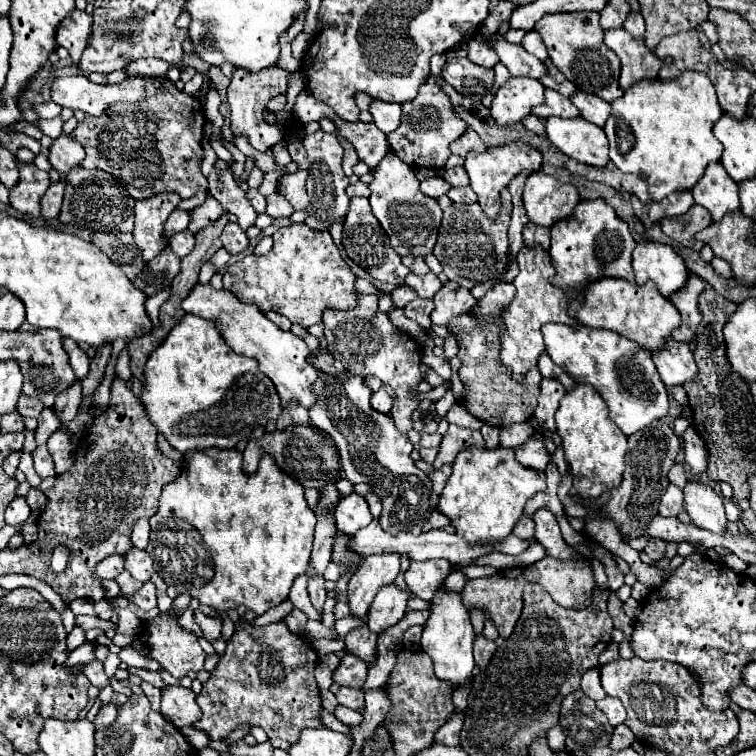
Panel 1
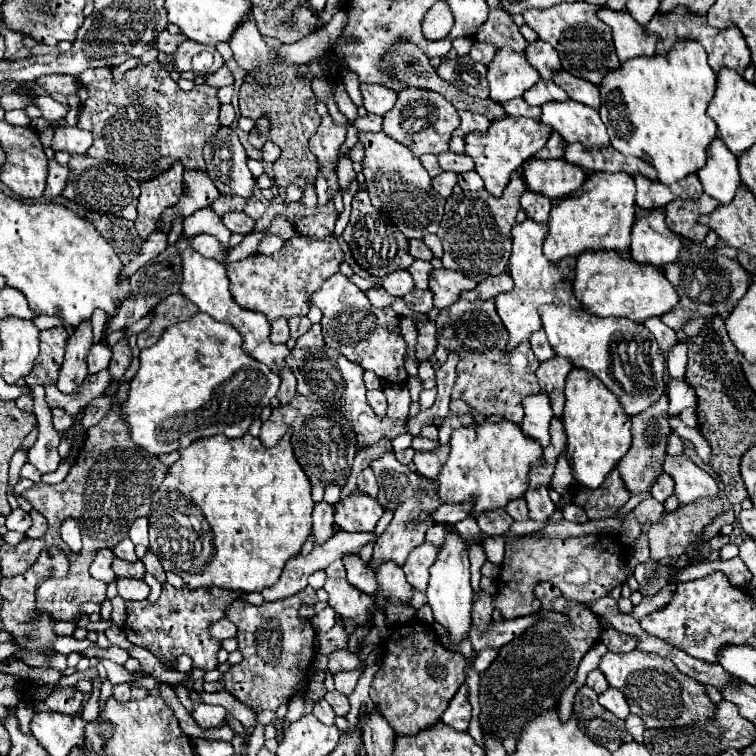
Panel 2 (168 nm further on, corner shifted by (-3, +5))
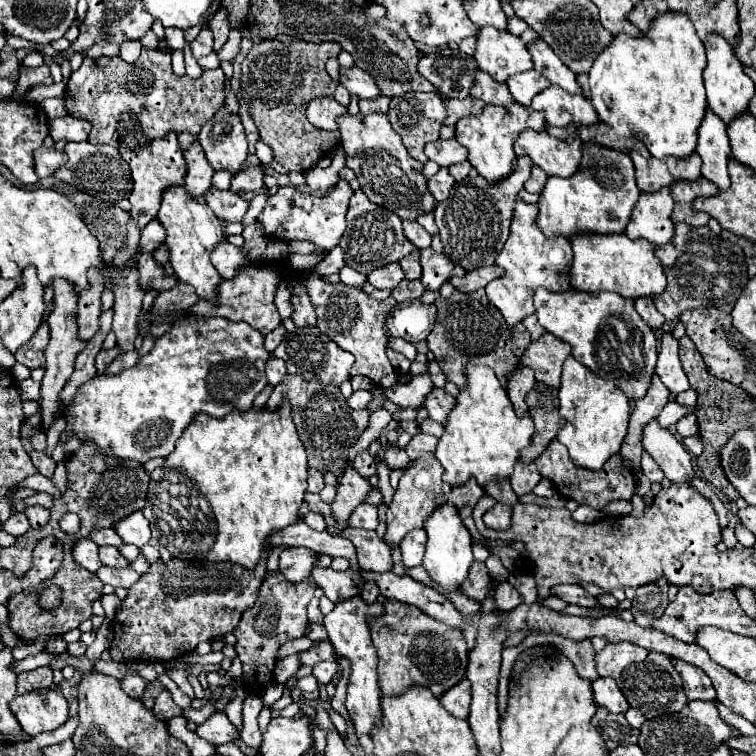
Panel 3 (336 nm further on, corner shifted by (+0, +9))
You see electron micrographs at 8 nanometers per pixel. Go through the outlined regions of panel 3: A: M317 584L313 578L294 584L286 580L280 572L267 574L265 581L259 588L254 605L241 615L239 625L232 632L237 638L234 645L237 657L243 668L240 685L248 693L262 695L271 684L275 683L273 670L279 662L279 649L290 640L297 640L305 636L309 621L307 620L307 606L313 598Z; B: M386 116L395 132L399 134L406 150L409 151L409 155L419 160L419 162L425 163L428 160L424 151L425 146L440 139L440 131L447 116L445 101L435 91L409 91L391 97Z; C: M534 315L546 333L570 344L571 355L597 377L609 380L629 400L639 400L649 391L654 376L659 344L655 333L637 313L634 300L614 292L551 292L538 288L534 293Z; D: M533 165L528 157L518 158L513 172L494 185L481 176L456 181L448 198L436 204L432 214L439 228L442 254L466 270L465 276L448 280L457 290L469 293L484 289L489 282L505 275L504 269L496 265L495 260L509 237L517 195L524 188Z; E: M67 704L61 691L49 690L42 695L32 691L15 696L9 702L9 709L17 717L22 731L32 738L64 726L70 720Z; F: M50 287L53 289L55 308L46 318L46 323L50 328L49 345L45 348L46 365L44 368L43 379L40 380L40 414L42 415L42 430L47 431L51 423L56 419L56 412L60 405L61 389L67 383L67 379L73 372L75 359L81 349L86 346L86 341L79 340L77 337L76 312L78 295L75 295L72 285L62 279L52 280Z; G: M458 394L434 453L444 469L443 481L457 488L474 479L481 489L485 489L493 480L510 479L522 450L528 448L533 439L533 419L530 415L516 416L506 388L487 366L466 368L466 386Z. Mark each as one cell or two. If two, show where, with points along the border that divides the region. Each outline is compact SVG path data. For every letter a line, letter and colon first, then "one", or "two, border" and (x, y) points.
A: one
B: one
C: one
D: two, border (495, 265), (484, 265), (466, 272)
E: one
F: one
G: one

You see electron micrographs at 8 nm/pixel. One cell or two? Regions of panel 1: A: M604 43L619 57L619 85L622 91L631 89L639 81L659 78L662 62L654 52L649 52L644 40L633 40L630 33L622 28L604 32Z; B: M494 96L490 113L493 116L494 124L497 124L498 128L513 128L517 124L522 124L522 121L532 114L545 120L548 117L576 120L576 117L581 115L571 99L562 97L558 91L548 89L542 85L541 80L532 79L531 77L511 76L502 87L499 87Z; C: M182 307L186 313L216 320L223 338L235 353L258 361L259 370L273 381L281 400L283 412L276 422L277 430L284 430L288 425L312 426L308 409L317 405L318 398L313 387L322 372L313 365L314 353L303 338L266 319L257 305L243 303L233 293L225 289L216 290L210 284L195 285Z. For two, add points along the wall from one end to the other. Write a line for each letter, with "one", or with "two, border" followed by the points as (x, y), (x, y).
A: one
B: two, border (546, 88), (543, 91), (544, 102), (534, 107), (531, 110), (532, 113)
C: two, border (283, 408), (297, 403), (307, 410)

